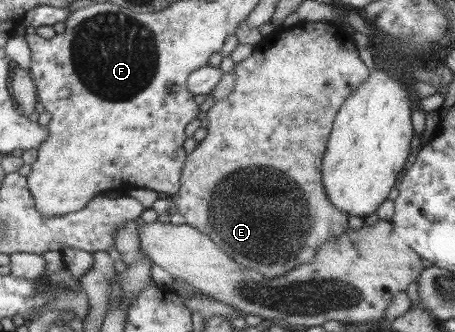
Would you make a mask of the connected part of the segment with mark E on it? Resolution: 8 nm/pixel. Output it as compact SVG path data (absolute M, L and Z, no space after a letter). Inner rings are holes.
M300 21L290 28L280 28L272 34L259 37L253 47L252 54L235 64L235 84L232 91L224 99L215 101L205 112L206 136L184 158L180 172L180 185L177 187L176 193L170 196L172 204L176 206L176 211L184 217L184 223L207 235L232 261L242 267L257 271L268 279L284 275L287 271L298 267L302 262L313 261L319 250L319 245L348 229L345 212L338 211L326 199L326 191L324 191L321 182L320 166L336 112L342 107L344 100L355 89L358 89L369 76L366 65L359 59L356 49L353 36L340 25L330 21Z

